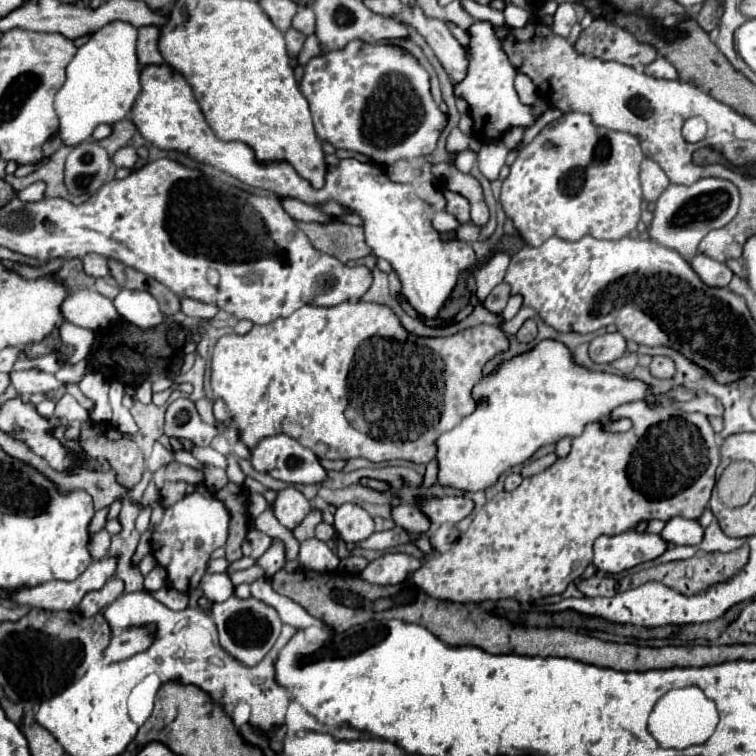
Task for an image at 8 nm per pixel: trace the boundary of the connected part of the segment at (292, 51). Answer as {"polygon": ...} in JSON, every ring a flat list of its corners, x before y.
{"polygon":[[290,28,290,30,284,34,284,38,286,38,288,54,290,54,292,58,296,58,296,56,298,56,298,52,300,52,300,48,302,48,302,44,304,44,304,40,306,40,306,36,304,36,302,32,298,32,298,30]]}

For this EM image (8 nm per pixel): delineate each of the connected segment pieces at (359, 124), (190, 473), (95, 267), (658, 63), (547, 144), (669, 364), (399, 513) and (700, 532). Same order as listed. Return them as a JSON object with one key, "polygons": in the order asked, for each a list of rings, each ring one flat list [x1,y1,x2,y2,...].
{"polygons":[[[352,40,342,50,318,54,304,66,300,90,310,104,316,136,320,140,330,142,334,148,364,154,384,166,404,158,410,160,430,156,448,126,448,114,442,112,438,102,432,98,430,74,406,48,394,44,368,44]],[[170,462,166,466,166,480,182,480,182,482,188,482,188,484,198,484,198,482,204,480,204,474,200,470,190,468,190,466]],[[86,254,82,258,82,264,84,264,84,272,94,276,94,278,102,278,102,276,108,276,108,266,106,266,106,258,104,256,98,256,98,254]],[[658,56,654,62,650,62,648,66,644,66,644,72,654,76,654,78,666,78,666,80,676,80,676,68,662,56]],[[568,112,544,126,544,130,518,152,518,158,510,166,508,178,502,182,500,204,506,216,512,218,524,242,530,246,540,246,550,236,580,240,590,234,598,240,620,240,628,236,640,220,642,190,638,170,642,160,644,154,640,142,632,134,598,128,592,124,588,114]],[[654,356,652,364,650,364,650,372,656,378,672,378,676,374,674,360,670,356]],[[400,504,392,510,392,518,394,522,404,528,410,534,424,534,430,528,430,518,426,518,426,514,422,514,422,510,418,506,412,504]],[[672,518,662,530,662,538,670,544,700,544,704,538,704,528,698,520]]]}

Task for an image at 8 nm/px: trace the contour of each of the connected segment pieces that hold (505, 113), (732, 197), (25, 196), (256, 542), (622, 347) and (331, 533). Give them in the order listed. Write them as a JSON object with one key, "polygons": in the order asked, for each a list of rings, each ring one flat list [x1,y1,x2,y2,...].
{"polygons":[[[478,22,470,28,470,68,468,76,454,88,456,96,462,96,470,104,472,120,474,120,474,136,482,142,494,142,502,138,502,134,512,126,532,126,534,116,532,108,524,106,518,100,518,94,514,90,514,76,516,70,508,62,508,56,504,54,498,38,494,36,490,22]],[[702,178,690,186,680,188,678,184,670,184,656,200,654,218,648,226,648,236,660,246,678,250,678,254,682,254,682,258,688,260,696,254,700,240,710,230,722,228,734,218,734,214,738,212,738,204,740,204,738,188,722,178]],[[34,182,32,186,20,190,20,192,18,192,18,198,20,198,22,202,38,202,38,200,44,198,44,188,46,188,46,186,44,186,42,182]],[[248,530,246,540,242,544,242,552,244,552,244,556,250,556,250,558,258,560,270,546,272,546,270,536,266,536,266,534,258,532,258,530]],[[606,332,590,342,590,358,594,362,614,362,626,352,626,340,620,332]],[[320,522,320,524,316,526,316,538,322,540,322,542,330,542,330,540,336,538,336,530,334,530,330,524]]]}

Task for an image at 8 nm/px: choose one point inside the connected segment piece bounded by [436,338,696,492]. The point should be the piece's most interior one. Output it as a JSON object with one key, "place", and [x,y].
{"place":[536,398]}

